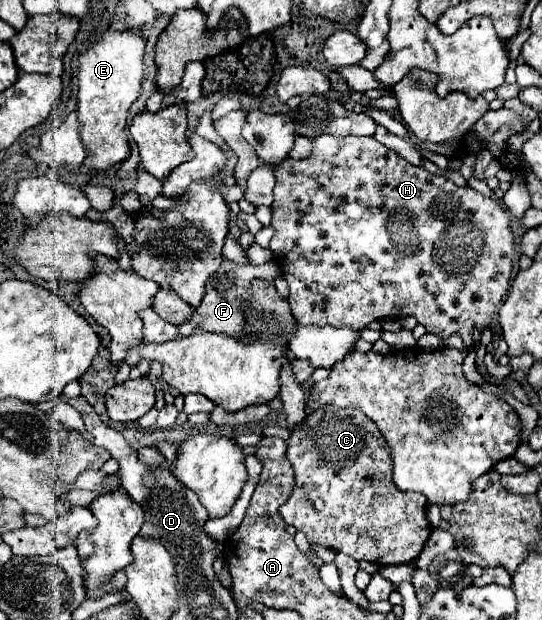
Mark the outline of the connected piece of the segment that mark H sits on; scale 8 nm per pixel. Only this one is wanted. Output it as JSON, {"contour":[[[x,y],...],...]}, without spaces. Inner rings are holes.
{"contour":[[[321,134],[319,138],[313,140],[313,152],[305,160],[293,160],[285,158],[279,166],[275,166],[275,200],[271,204],[273,210],[273,220],[271,228],[275,230],[271,238],[269,250],[273,252],[275,260],[281,264],[281,276],[289,282],[289,304],[293,310],[293,316],[299,326],[351,326],[353,330],[363,330],[367,328],[373,320],[381,318],[405,318],[405,316],[415,316],[419,324],[427,328],[427,332],[447,338],[455,332],[459,332],[467,344],[467,348],[473,348],[473,328],[477,326],[481,332],[485,326],[491,324],[491,318],[497,310],[497,304],[503,300],[509,288],[511,280],[511,270],[513,270],[513,254],[515,254],[515,244],[513,244],[513,234],[511,234],[511,216],[501,204],[497,204],[491,198],[481,196],[475,192],[471,186],[457,186],[449,178],[441,174],[431,174],[423,170],[421,166],[413,166],[407,160],[399,158],[393,150],[387,150],[387,146],[375,142],[373,136],[331,136],[331,134]]]}

